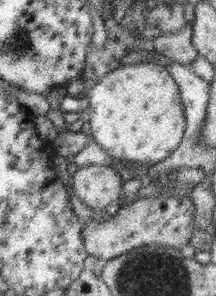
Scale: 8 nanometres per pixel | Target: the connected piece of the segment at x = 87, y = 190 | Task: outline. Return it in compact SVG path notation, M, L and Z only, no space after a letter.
M89 165L71 176L73 192L87 207L98 212L115 208L124 182L113 167Z

